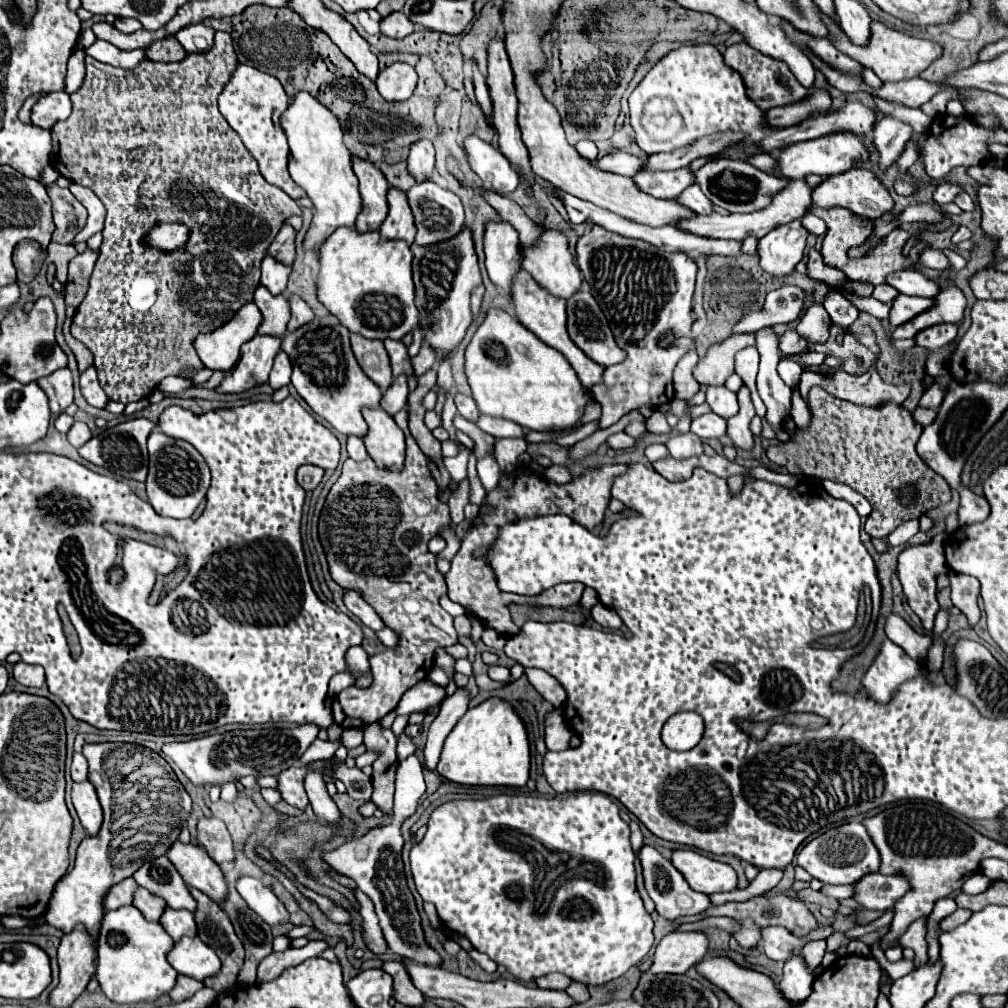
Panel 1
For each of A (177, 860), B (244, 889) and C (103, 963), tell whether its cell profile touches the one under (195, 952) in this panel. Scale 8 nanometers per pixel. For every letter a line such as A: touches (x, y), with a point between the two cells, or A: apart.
A: apart
B: apart
C: touches (168, 960)

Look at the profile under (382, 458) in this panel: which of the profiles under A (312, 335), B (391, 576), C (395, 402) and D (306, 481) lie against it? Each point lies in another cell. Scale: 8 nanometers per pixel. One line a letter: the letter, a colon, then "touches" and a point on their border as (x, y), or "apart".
A: touches (364, 418)
B: touches (405, 450)
C: touches (385, 411)
D: apart

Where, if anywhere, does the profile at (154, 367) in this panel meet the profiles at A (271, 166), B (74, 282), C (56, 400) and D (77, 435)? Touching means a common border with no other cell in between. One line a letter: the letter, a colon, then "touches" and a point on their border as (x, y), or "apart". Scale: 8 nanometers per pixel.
A: touches (245, 145)
B: touches (90, 278)
C: apart
D: apart

